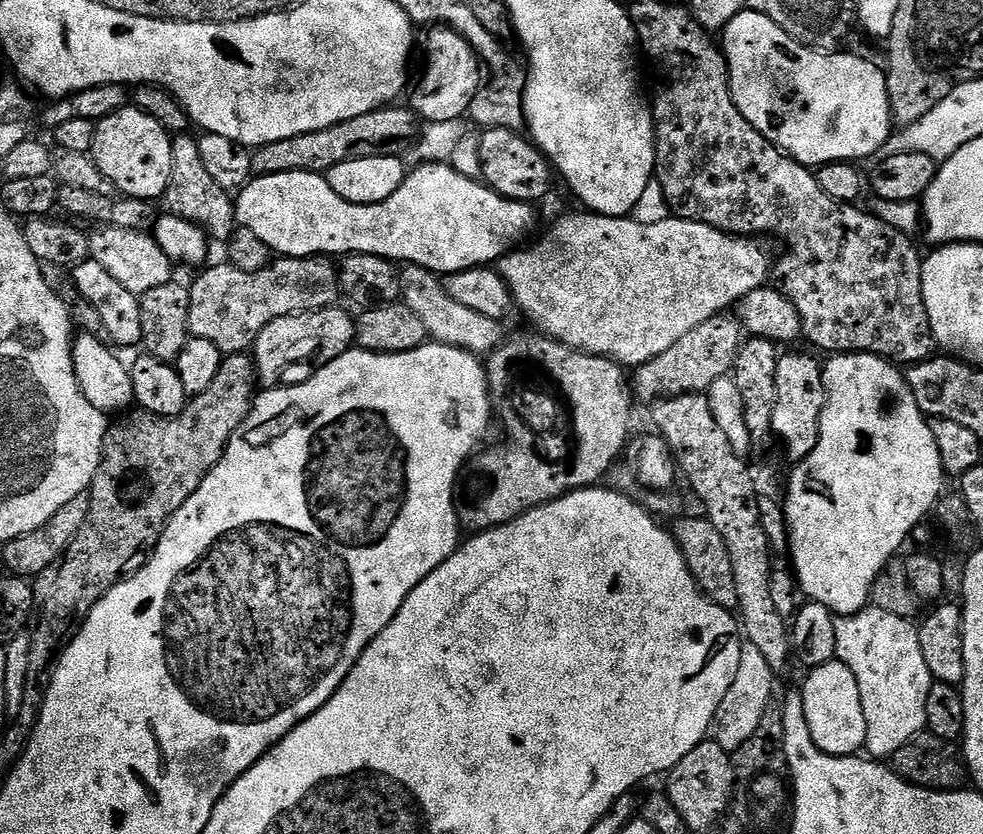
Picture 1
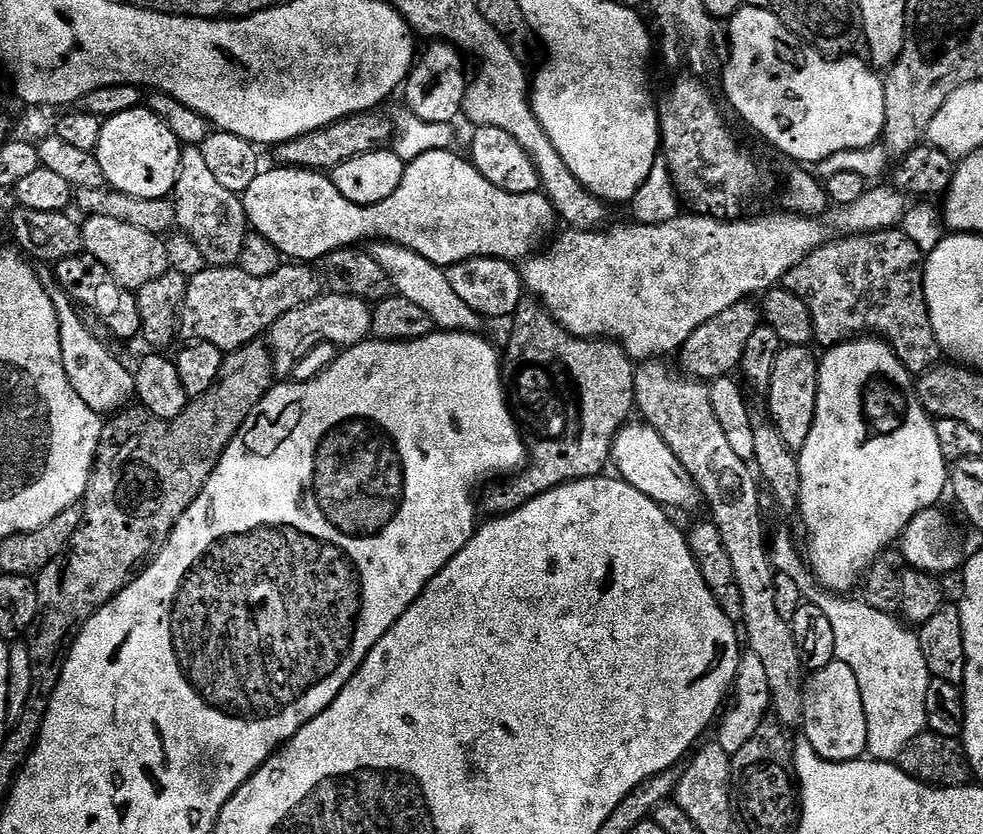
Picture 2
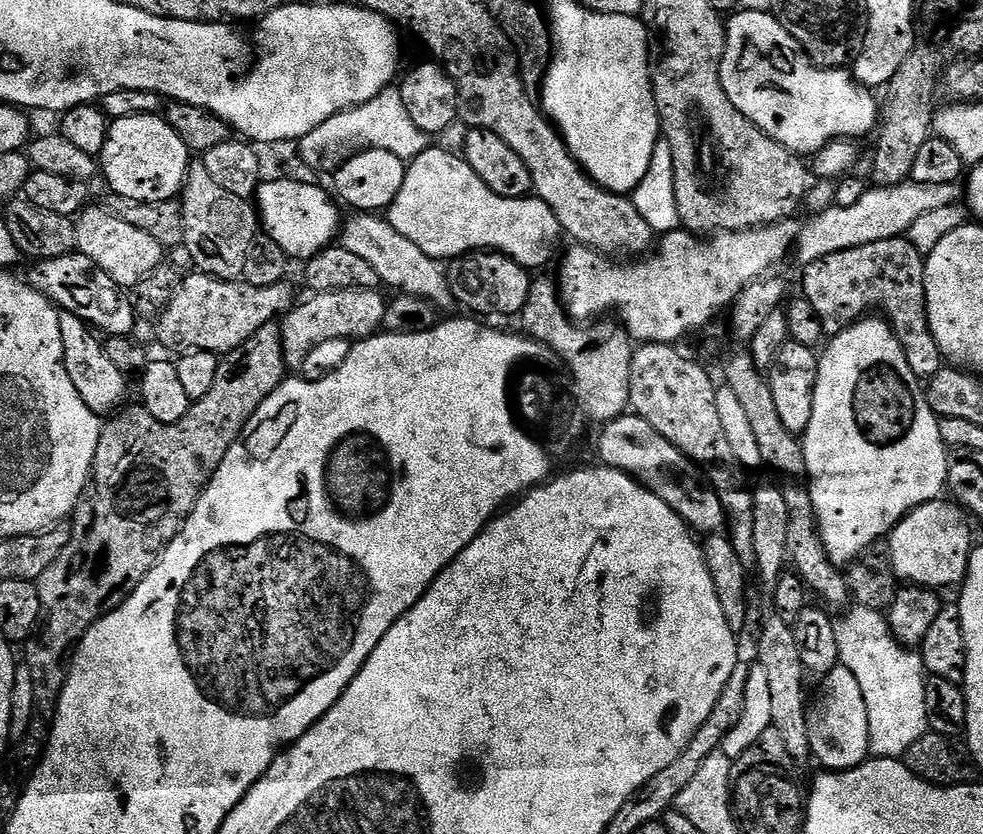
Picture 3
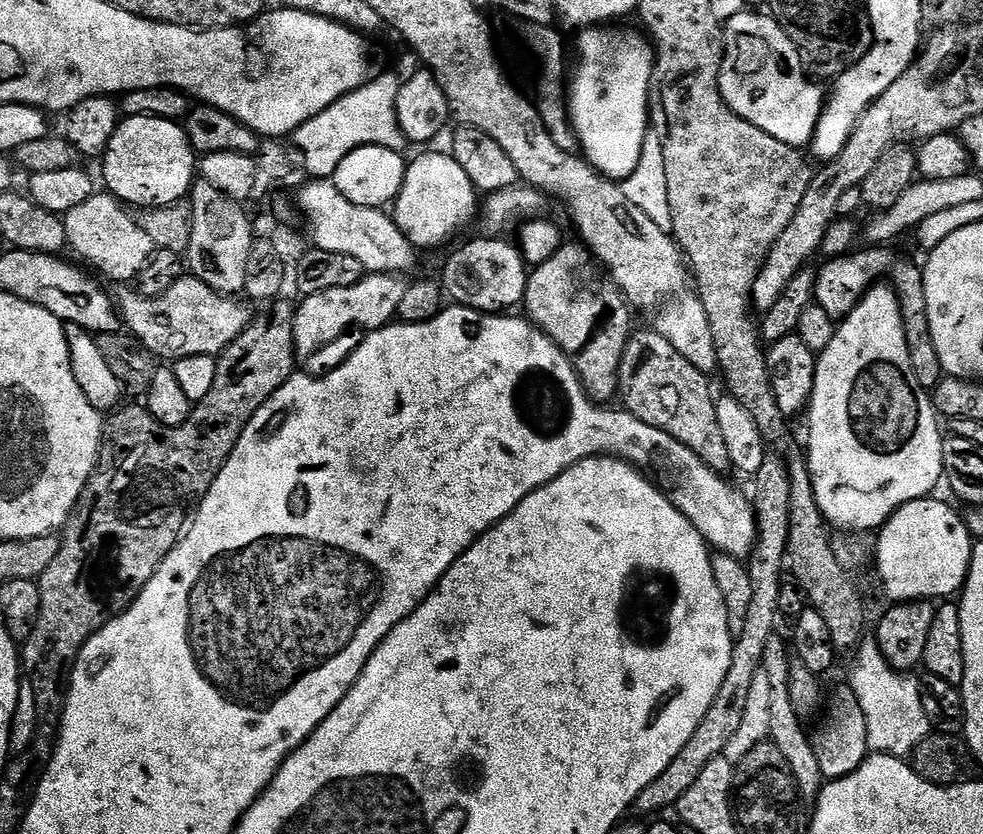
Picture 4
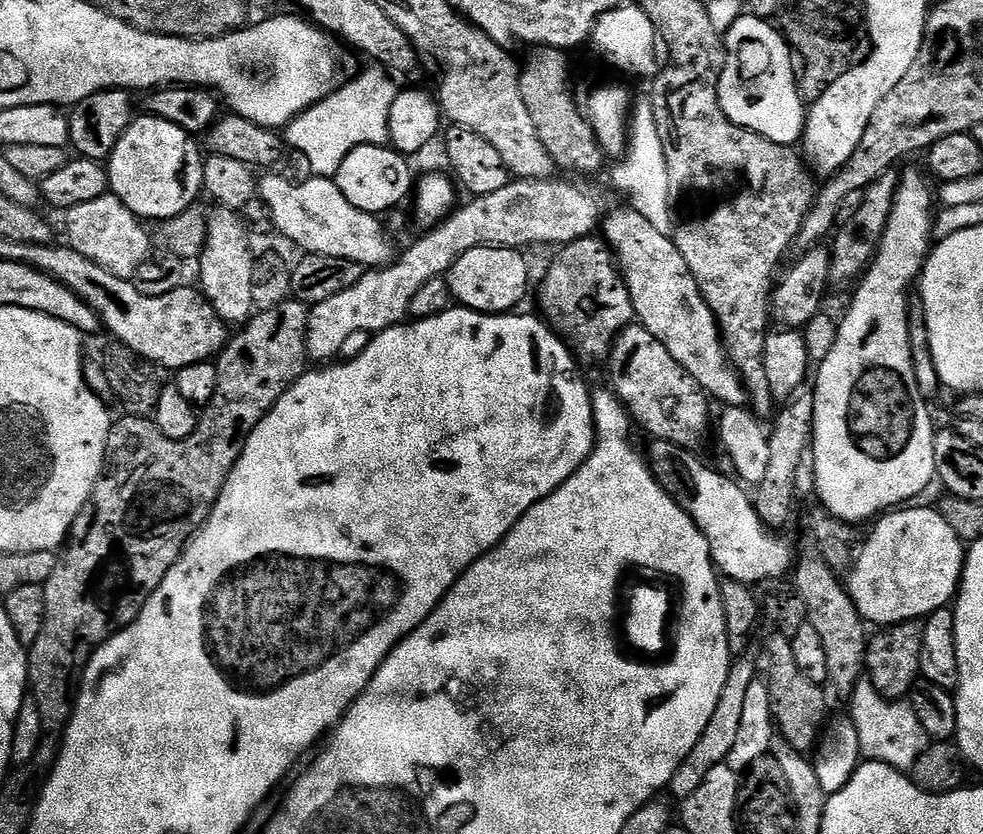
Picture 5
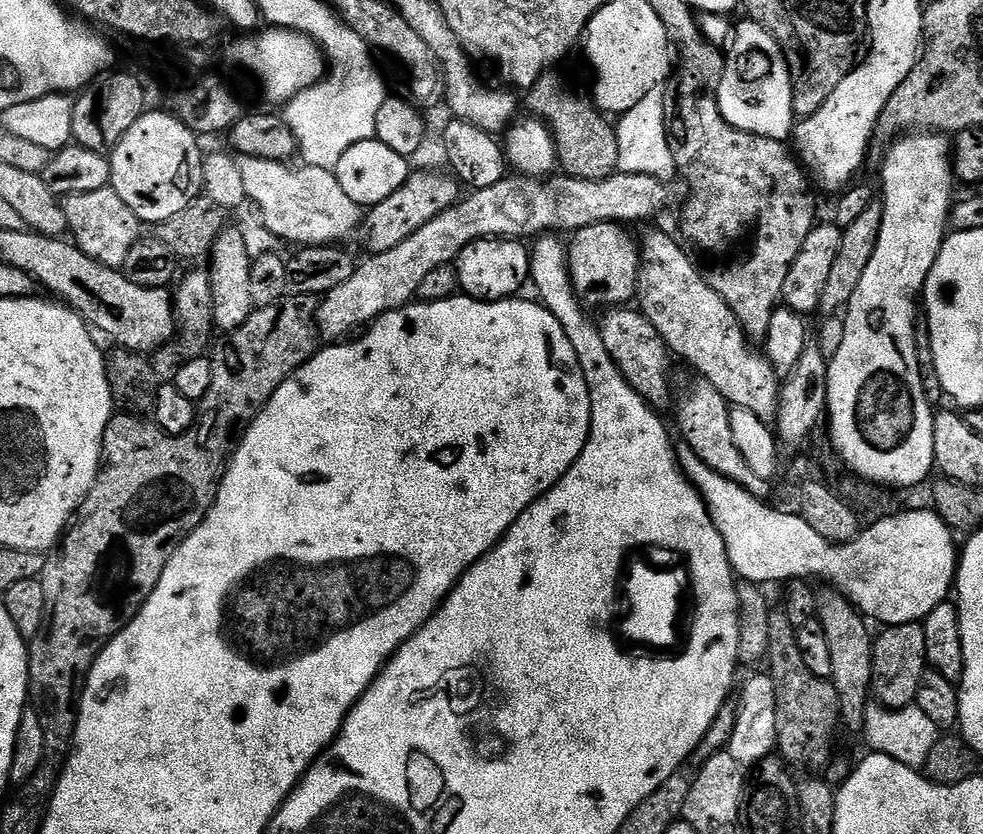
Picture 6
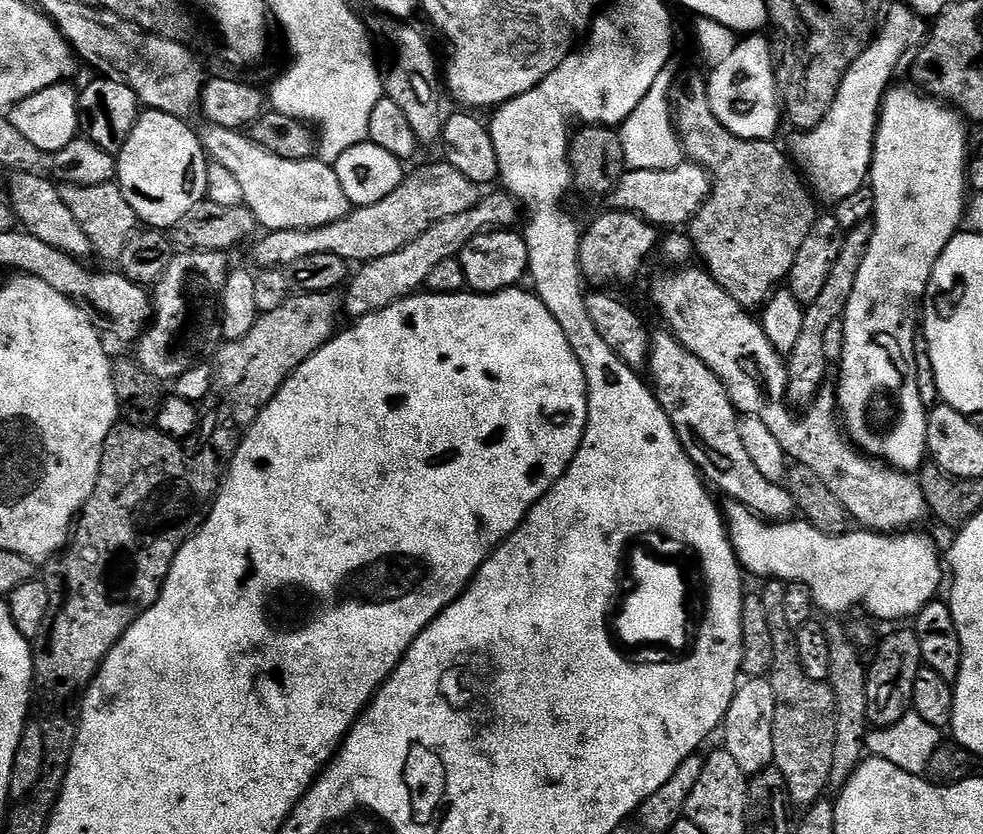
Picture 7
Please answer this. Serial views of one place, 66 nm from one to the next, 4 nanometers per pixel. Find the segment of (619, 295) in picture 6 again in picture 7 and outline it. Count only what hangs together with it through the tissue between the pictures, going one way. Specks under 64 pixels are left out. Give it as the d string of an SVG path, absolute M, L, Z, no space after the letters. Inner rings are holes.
M607 211L594 217L592 225L583 229L580 238L580 272L592 286L612 286L608 284L634 279L643 270L644 259L658 248L657 225L633 212Z

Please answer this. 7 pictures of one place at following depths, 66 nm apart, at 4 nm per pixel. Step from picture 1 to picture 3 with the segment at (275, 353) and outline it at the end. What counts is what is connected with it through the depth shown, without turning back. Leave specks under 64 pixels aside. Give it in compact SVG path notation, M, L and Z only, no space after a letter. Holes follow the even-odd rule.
M375 288L366 290L346 290L345 292L318 292L309 295L305 304L297 303L292 311L283 317L280 324L282 334L282 354L284 367L289 373L296 374L308 360L308 355L323 344L335 340L367 338L381 331L386 314L386 296Z

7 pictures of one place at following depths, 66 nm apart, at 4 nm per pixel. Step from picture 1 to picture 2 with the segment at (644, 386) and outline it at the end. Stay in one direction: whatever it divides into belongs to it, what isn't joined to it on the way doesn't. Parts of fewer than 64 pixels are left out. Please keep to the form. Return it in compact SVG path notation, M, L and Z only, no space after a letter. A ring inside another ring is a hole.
M751 299L738 302L730 306L730 310L722 310L718 318L710 318L710 322L698 326L698 330L694 330L690 338L686 338L684 347L678 353L681 364L679 367L693 380L701 382L711 382L723 376L732 376L740 367L742 353L746 350L754 330L762 324L761 309L757 305L755 308L752 304L755 303Z

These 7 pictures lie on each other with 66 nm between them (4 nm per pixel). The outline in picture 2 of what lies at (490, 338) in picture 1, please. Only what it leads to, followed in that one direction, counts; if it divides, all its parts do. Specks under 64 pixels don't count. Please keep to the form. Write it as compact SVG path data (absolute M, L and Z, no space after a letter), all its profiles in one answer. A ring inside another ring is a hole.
M387 242L373 243L370 255L378 262L378 266L382 266L382 270L386 270L395 295L410 298L410 302L414 302L421 310L426 310L426 314L430 314L432 323L437 329L446 332L481 331L482 317L474 310L470 310L470 306L462 302L462 298L458 298L458 293L450 287L447 271L441 265L422 258L422 254L414 254L414 250L406 246Z

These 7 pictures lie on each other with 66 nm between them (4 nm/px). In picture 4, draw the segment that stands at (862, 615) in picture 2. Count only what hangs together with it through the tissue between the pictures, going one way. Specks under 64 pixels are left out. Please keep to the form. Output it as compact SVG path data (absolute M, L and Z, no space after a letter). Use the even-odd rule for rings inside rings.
M874 642L861 643L852 660L852 693L862 706L866 718L868 751L881 756L911 757L912 751L930 735L926 710L922 710L920 682L915 675L897 672L886 662L882 650ZM856 656L856 657L855 657Z

